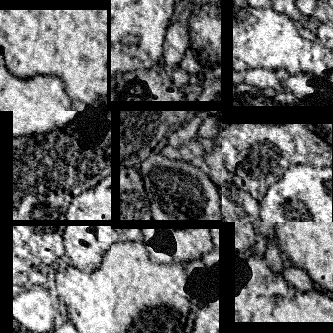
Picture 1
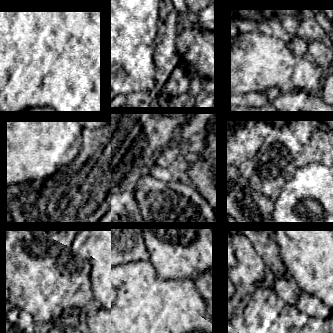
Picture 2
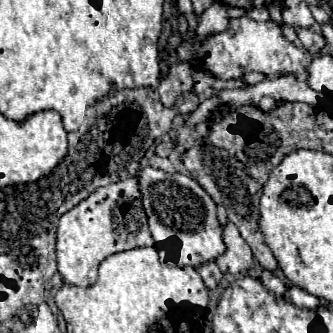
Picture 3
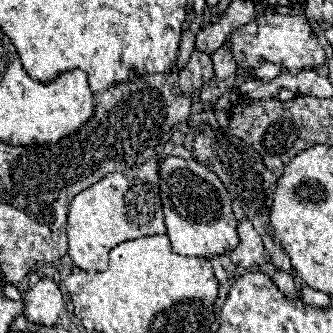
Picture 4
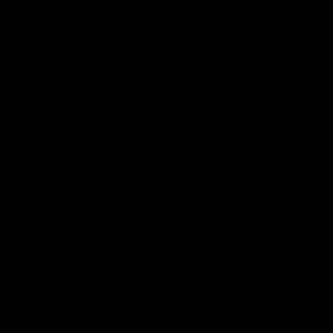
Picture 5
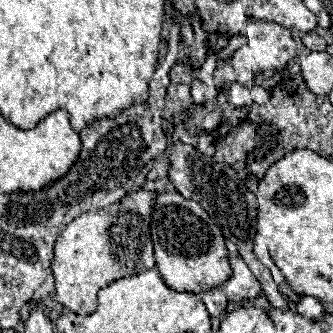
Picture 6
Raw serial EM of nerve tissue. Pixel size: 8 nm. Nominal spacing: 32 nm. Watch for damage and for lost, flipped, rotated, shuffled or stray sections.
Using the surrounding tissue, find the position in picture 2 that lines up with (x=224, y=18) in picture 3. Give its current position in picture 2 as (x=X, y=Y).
(x=236, y=33)

